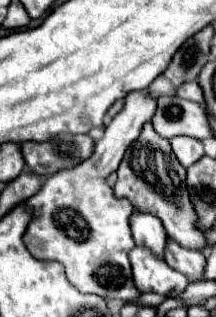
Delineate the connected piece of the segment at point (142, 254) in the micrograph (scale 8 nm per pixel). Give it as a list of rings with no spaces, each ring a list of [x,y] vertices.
[[[134,246],[130,250],[130,264],[132,264],[136,288],[140,292],[178,296],[188,286],[188,278],[184,274],[176,272],[164,260],[156,258],[156,254],[148,248]]]

